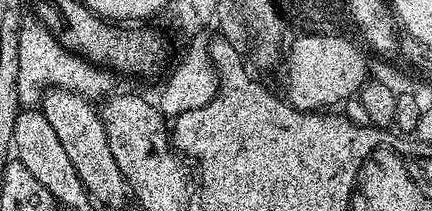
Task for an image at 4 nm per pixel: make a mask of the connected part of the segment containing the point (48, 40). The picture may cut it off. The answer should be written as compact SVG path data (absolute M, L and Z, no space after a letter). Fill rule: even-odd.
M22 21L19 32L19 80L17 81L22 103L36 103L42 93L50 88L70 90L90 100L101 100L113 90L111 89L113 81L115 78L110 71L98 68L92 62L86 62L84 58L71 54L61 47L57 37L42 22Z

